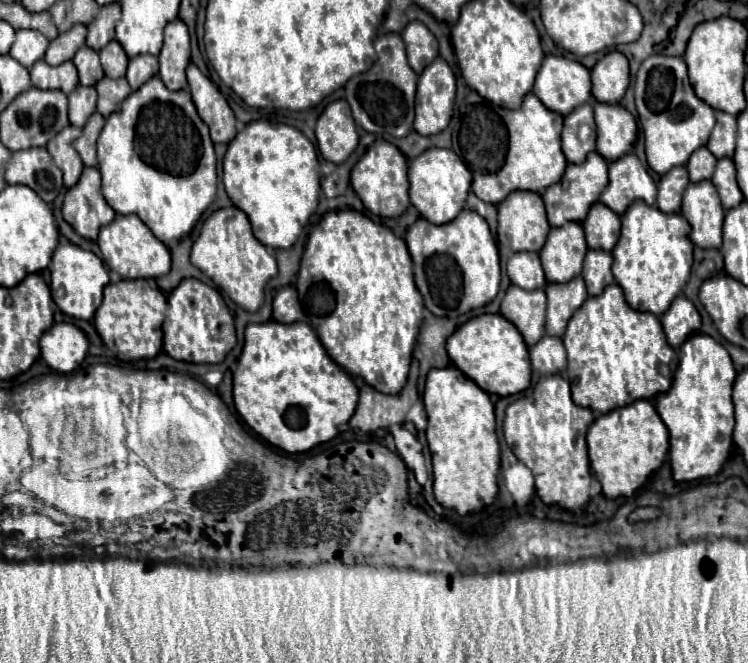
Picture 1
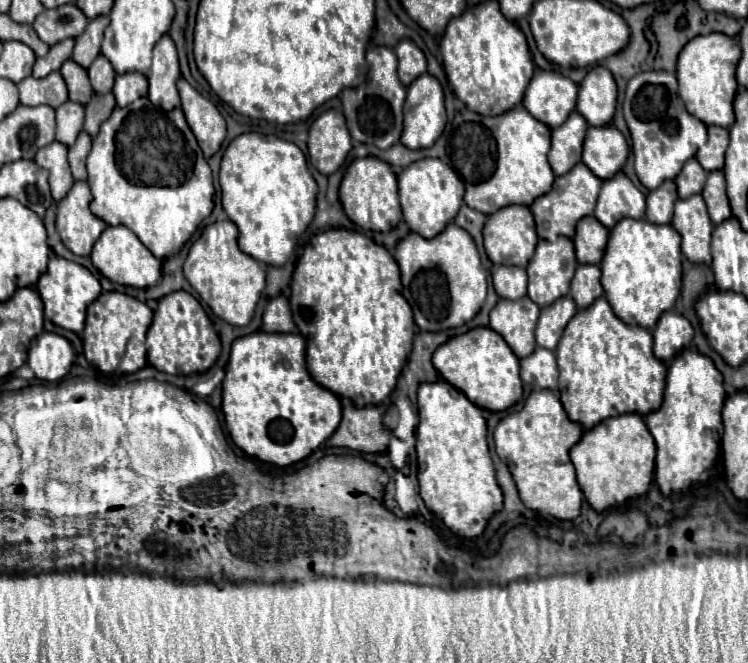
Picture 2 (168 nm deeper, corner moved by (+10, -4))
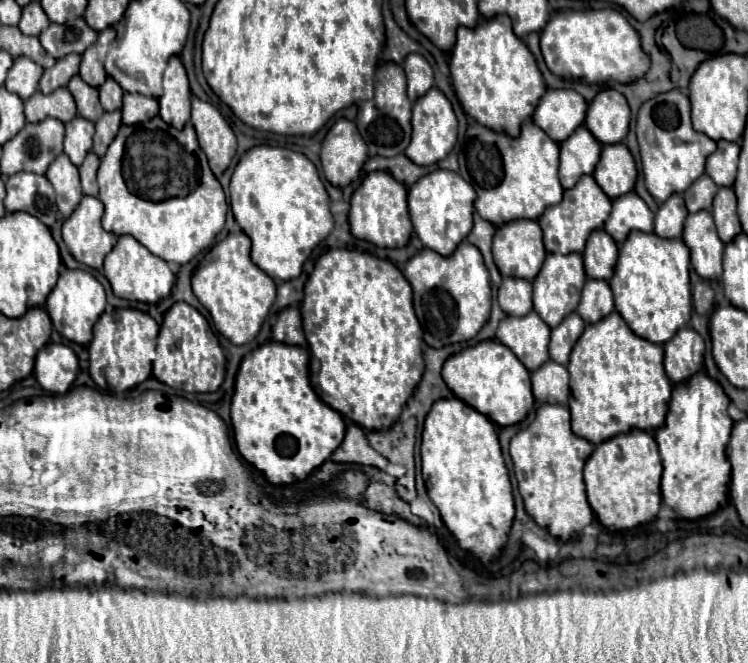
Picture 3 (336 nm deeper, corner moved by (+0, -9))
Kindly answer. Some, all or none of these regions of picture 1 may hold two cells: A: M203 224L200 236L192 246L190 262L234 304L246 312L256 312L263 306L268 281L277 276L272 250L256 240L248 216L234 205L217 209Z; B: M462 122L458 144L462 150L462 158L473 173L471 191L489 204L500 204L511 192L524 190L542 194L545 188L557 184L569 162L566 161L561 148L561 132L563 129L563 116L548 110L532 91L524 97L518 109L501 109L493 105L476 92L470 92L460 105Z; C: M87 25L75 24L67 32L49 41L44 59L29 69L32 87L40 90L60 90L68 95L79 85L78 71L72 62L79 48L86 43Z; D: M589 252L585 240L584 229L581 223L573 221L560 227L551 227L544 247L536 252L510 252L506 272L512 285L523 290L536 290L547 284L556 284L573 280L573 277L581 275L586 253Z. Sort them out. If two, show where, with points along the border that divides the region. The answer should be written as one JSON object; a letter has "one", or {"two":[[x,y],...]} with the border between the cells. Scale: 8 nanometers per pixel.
{"A":"one","B":"one","C":{"two":[[44,59],[50,65],[71,61]]},"D":{"two":[[539,253],[539,262],[547,283]]}}

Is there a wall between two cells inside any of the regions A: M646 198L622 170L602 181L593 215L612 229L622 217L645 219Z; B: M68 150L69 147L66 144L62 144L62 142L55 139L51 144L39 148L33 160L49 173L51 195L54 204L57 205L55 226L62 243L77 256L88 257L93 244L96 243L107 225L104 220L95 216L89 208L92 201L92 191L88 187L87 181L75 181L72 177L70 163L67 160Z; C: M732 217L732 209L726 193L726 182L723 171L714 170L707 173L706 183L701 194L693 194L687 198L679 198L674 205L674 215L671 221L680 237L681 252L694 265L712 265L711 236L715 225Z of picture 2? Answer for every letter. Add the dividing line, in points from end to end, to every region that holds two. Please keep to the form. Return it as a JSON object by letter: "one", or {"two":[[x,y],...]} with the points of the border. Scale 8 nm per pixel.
{"A":"one","B":{"two":[[74,180],[65,194],[55,203]]},"C":{"two":[[701,194],[709,218],[715,224]]}}

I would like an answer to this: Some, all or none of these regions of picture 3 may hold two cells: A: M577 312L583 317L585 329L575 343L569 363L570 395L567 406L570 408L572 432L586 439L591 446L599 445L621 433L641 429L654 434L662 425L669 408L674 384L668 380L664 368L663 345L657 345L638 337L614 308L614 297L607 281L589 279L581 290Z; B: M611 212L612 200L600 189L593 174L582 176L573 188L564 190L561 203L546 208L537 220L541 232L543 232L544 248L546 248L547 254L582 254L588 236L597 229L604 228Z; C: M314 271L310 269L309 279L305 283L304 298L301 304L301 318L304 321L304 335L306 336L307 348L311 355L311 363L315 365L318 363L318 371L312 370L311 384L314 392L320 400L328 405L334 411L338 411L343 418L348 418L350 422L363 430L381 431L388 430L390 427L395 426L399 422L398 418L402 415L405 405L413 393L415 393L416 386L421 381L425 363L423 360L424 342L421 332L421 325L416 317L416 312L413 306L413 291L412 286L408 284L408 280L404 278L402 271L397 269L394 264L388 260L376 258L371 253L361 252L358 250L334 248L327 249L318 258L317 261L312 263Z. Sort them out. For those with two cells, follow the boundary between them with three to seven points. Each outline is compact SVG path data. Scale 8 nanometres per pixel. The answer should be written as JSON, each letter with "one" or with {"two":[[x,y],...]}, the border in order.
{"A":{"two":[[615,310],[612,310],[593,323],[585,324]]},"B":"one","C":"one"}

